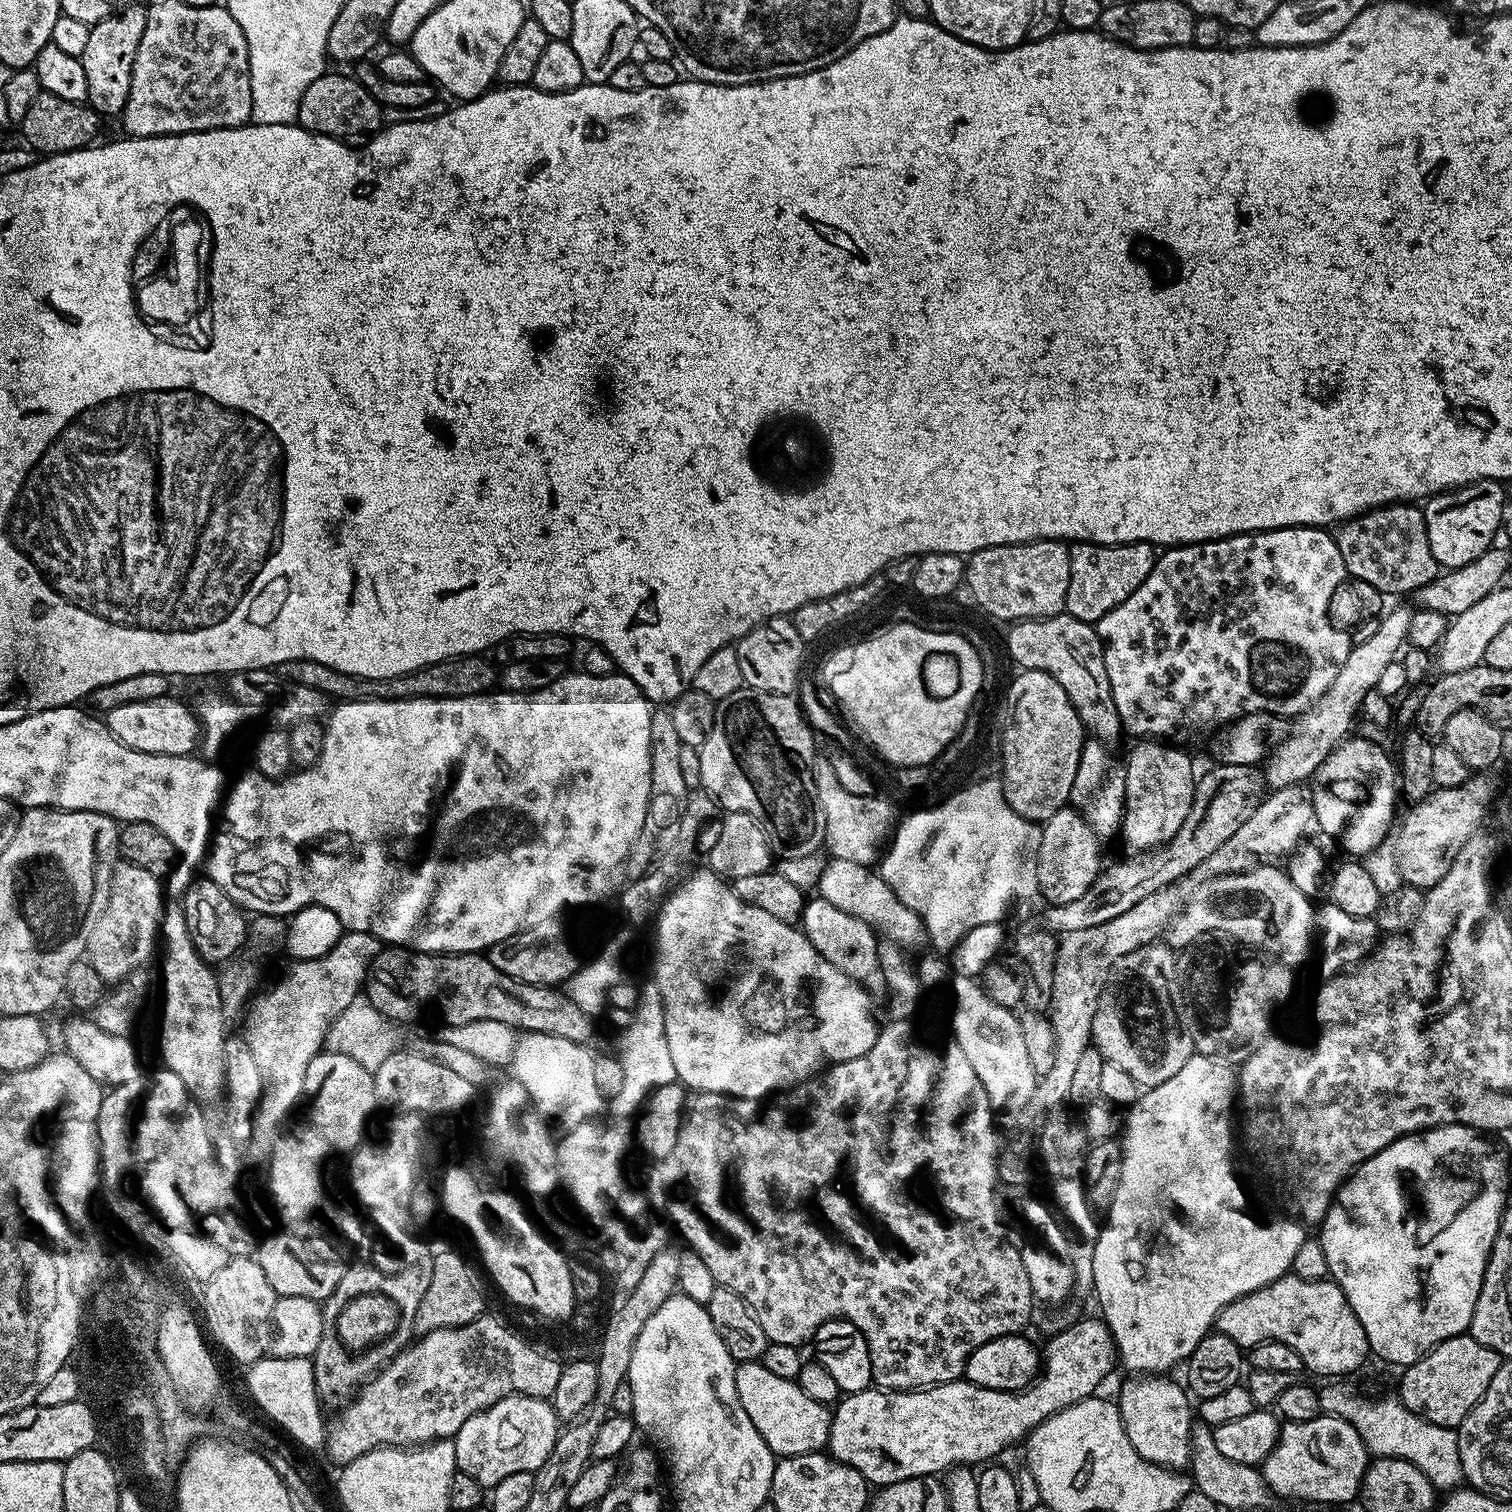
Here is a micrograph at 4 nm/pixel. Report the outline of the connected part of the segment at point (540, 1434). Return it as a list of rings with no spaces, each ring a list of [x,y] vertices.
[[[507,1396],[494,1406],[466,1418],[456,1435],[456,1467],[470,1474],[481,1488],[491,1490],[509,1474],[535,1473],[550,1458],[558,1435],[558,1417],[548,1400],[533,1396]]]

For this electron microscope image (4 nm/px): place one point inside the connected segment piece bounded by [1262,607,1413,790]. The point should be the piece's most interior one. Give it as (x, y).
(1317, 732)

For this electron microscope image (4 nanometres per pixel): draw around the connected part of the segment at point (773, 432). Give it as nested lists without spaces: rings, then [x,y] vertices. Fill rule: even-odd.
[[[775,412],[768,420],[760,420],[758,436],[752,436],[752,444],[748,444],[748,464],[752,464],[756,480],[776,492],[812,492],[812,488],[820,488],[820,484],[828,480],[828,472],[832,472],[832,444],[828,444],[828,436],[824,436],[816,420],[800,416],[800,412]],[[778,416],[780,420],[770,424],[770,420]]]

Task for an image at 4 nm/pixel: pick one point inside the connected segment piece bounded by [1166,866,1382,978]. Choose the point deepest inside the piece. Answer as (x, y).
(1262, 908)

